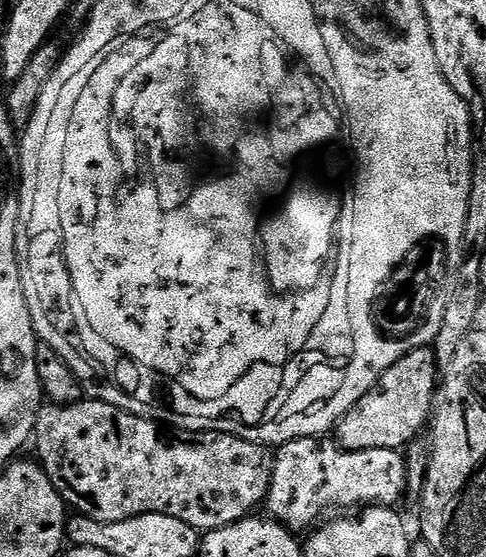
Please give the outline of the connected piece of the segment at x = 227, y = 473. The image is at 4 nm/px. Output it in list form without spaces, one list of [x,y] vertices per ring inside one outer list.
[[[83,398],[75,404],[45,403],[37,412],[32,442],[38,452],[38,462],[48,474],[49,480],[56,486],[57,492],[75,513],[92,518],[96,522],[124,522],[128,518],[136,518],[144,514],[168,514],[172,518],[180,518],[180,522],[188,522],[188,526],[197,528],[202,534],[215,532],[218,528],[235,524],[237,520],[247,519],[257,509],[254,507],[257,504],[259,507],[265,501],[274,469],[274,452],[265,444],[257,444],[227,432],[196,432],[188,428],[167,426],[157,419],[138,416],[133,410],[127,410],[117,403],[93,398]]]

